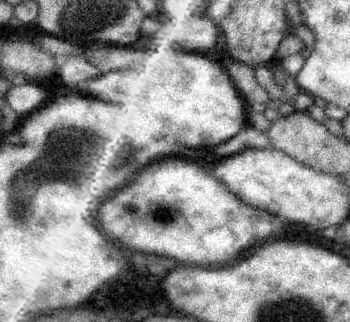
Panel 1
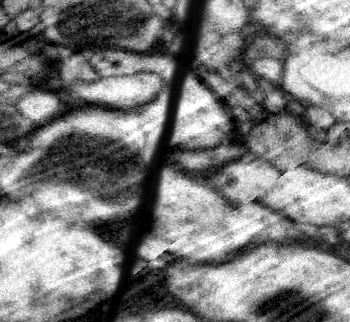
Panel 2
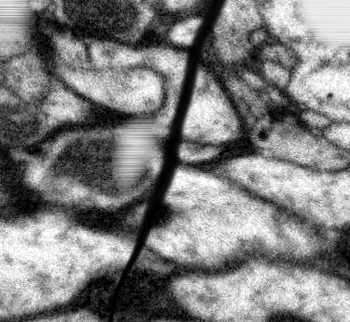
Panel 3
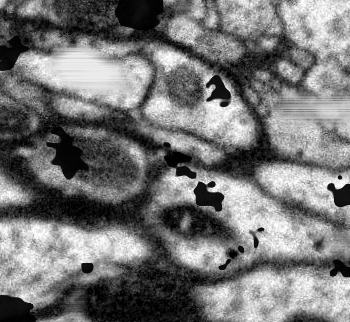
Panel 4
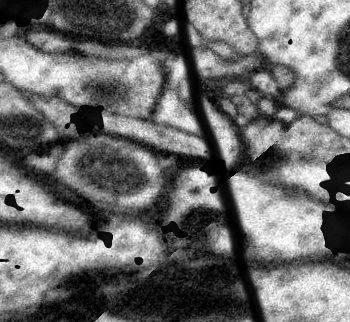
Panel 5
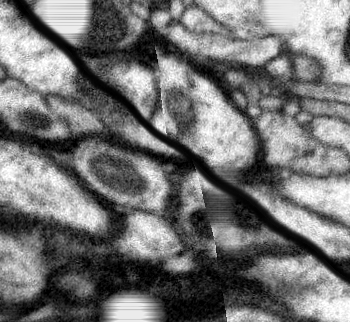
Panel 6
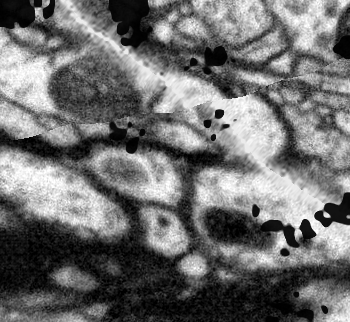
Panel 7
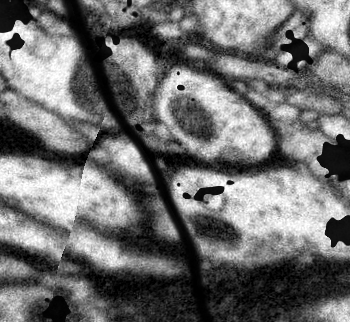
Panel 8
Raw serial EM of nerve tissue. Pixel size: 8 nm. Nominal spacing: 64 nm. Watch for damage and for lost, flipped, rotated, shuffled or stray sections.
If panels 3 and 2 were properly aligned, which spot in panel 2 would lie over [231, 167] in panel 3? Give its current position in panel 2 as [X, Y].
[235, 178]

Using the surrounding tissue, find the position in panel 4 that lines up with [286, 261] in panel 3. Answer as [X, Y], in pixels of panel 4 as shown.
[299, 259]

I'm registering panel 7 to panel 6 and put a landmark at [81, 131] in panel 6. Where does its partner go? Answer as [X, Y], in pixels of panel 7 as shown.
[86, 131]

